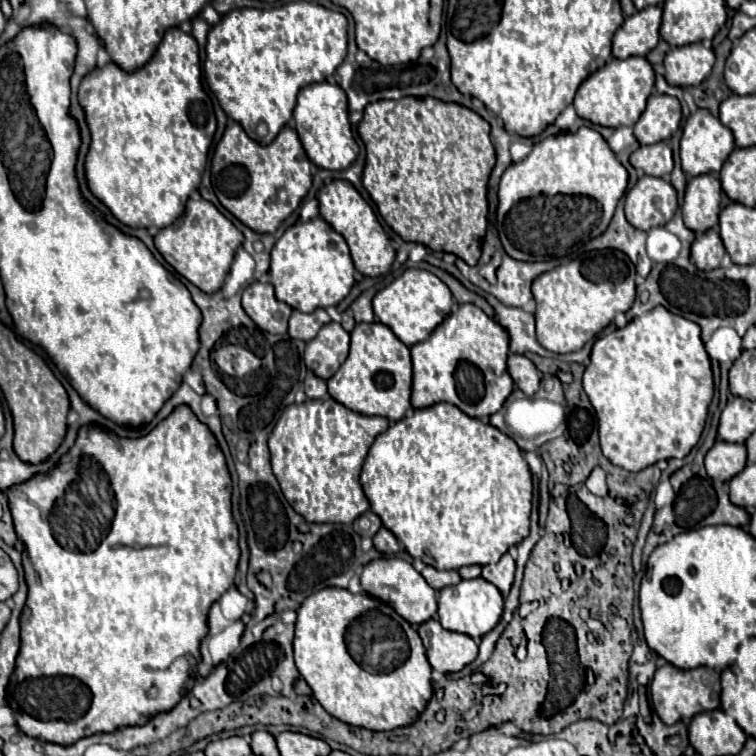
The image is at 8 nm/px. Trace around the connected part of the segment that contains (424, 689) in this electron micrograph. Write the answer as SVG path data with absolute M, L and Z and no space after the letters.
M326 587L314 595L310 595L302 607L298 609L298 621L296 621L296 637L294 637L294 659L296 659L296 667L300 671L300 675L306 679L306 683L310 685L314 697L318 699L318 703L336 719L354 725L354 727L364 727L370 731L392 731L396 727L408 727L412 725L420 713L426 709L430 697L432 697L432 667L426 659L426 649L422 645L422 639L418 637L418 633L410 627L408 621L404 621L392 607L388 607L386 603L382 603L380 599L372 599L368 593L358 593L352 595L346 589L334 589L334 587Z

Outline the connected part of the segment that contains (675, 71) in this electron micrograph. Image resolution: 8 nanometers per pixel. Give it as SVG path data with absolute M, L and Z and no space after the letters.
M702 43L674 47L666 53L664 69L666 83L674 87L694 87L710 77L714 65L714 51Z

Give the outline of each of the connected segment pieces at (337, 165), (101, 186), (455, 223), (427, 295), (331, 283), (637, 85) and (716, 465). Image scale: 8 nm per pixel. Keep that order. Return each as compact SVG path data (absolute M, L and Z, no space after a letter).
M312 83L300 89L298 103L294 109L294 129L298 133L298 139L308 155L308 159L320 167L330 171L346 169L354 163L358 155L358 145L352 137L350 121L348 121L348 105L346 95L338 85L332 83Z
M178 27L166 31L154 57L134 73L126 73L114 63L94 69L80 83L78 103L84 109L84 119L90 129L84 177L92 195L100 199L120 223L132 229L164 229L174 223L178 215L182 215L190 193L200 185L216 131L212 101L200 83L200 57L194 37Z
M402 97L398 101L384 99L366 105L364 117L358 123L358 135L366 145L362 183L382 219L404 241L422 243L432 251L454 253L468 265L476 265L486 233L486 185L496 163L488 121L458 103L444 103L434 97Z
M406 269L398 279L384 287L372 303L376 319L388 325L406 347L412 347L424 341L430 335L430 331L434 331L438 323L442 323L442 319L452 311L454 301L450 289L436 275L424 269Z
M322 217L306 223L300 221L284 231L270 253L268 273L276 299L302 313L338 305L354 285L354 263L350 259L348 245Z
M646 57L612 59L594 75L590 75L578 89L574 97L574 109L578 117L592 121L602 127L622 127L634 125L642 111L646 109L646 99L654 89L654 69Z
M718 439L704 459L706 473L712 479L730 481L746 467L746 447Z

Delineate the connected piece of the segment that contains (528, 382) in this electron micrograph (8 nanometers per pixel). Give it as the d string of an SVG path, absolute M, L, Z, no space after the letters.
M508 355L508 373L518 389L522 389L528 397L532 397L538 391L540 375L534 367L534 363L524 355Z

